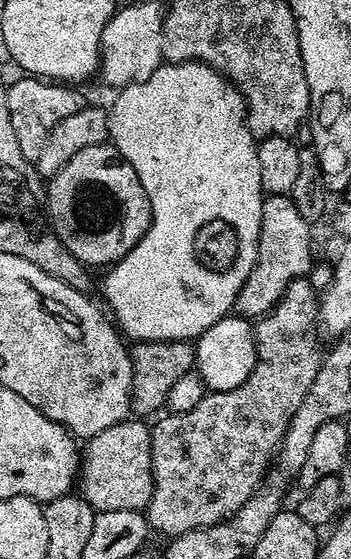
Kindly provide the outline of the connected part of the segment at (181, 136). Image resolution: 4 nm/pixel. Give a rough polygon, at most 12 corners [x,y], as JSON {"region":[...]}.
{"region":[[200,61],[108,109],[152,222],[105,272],[129,342],[192,341],[260,253],[258,141]]}

